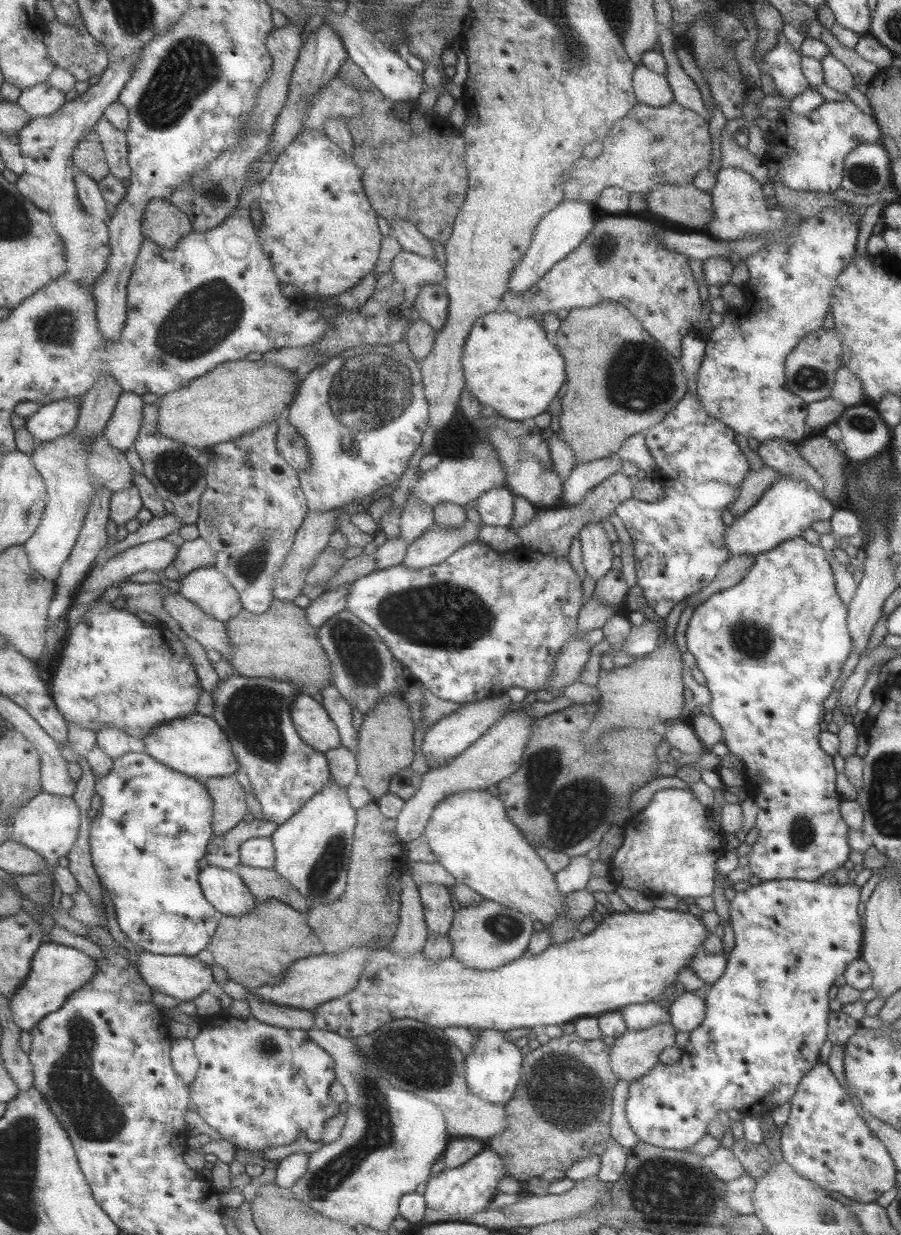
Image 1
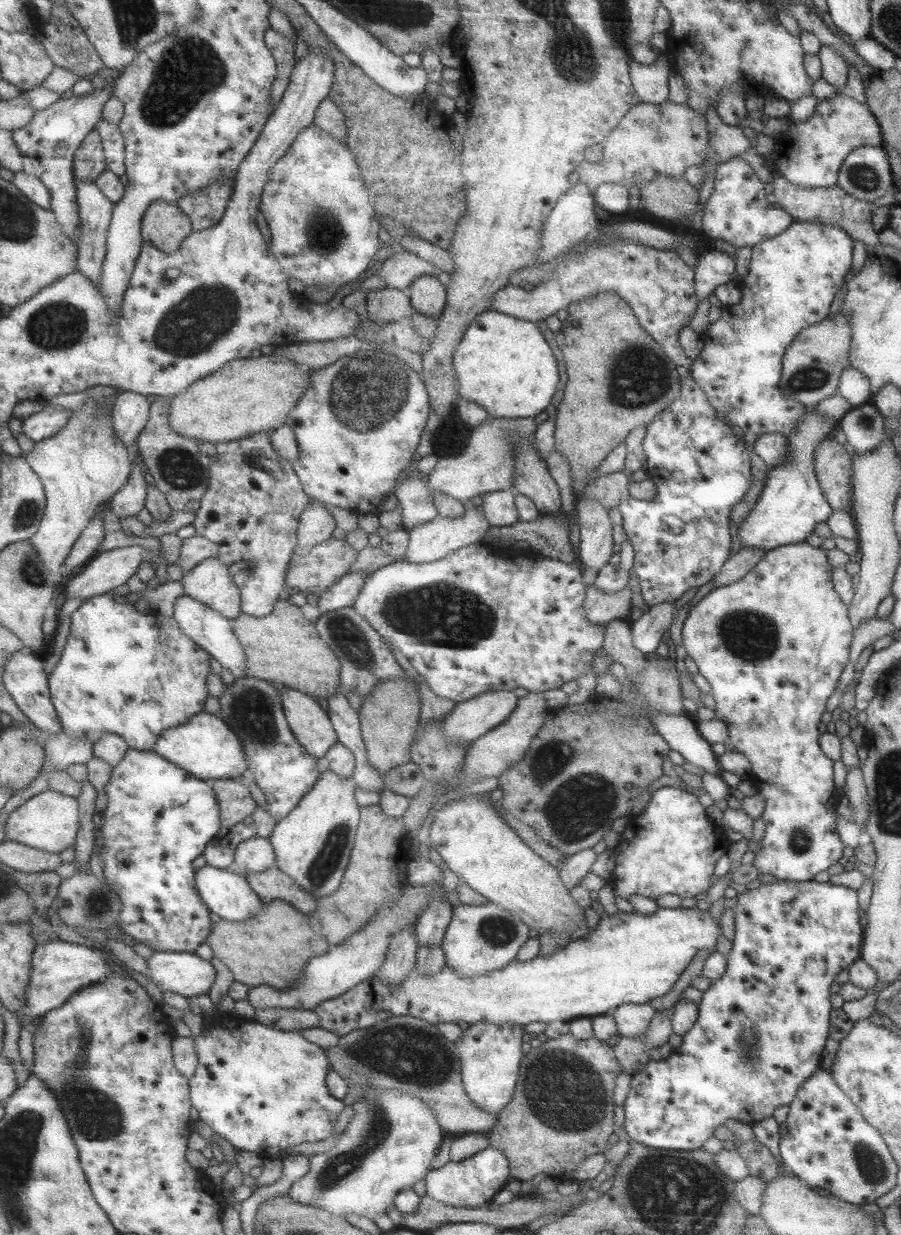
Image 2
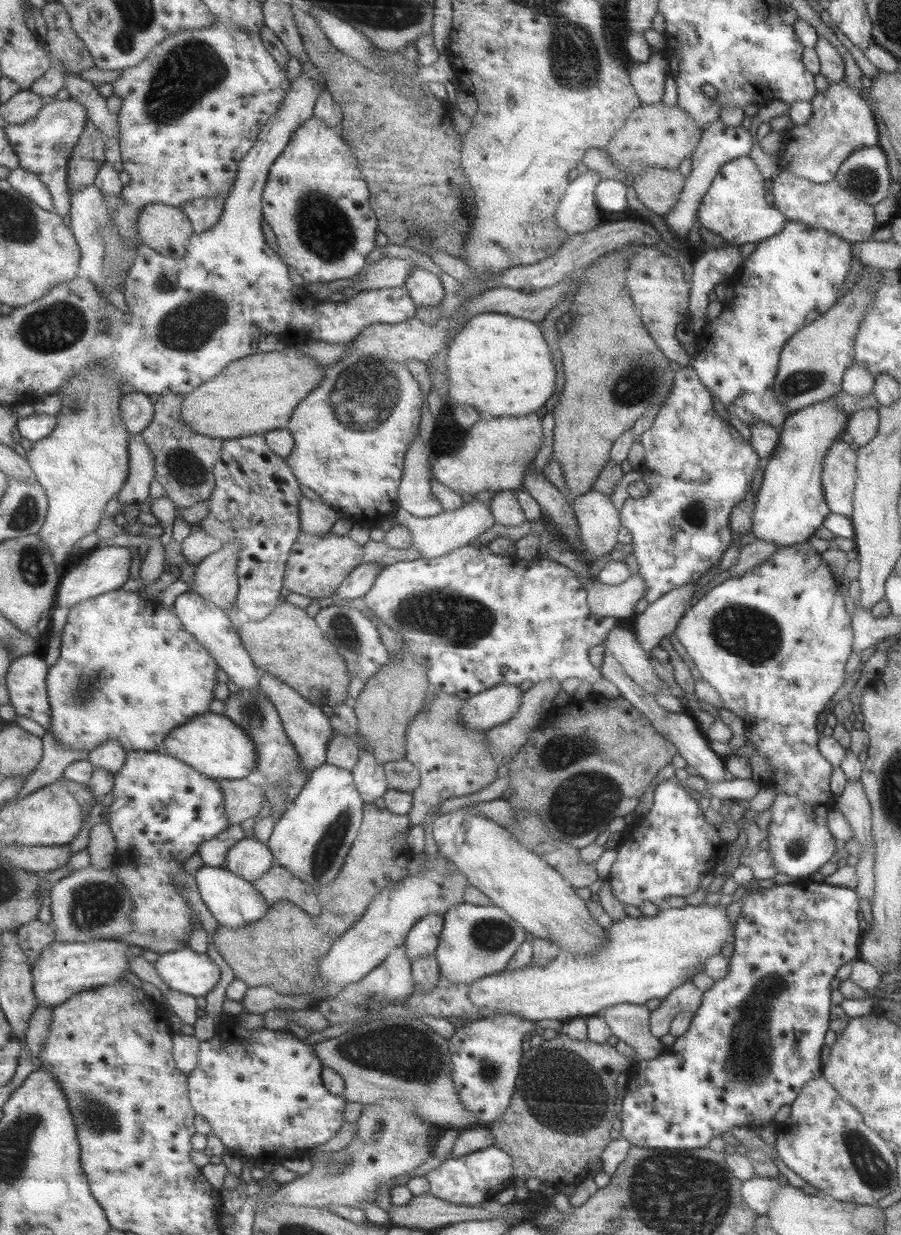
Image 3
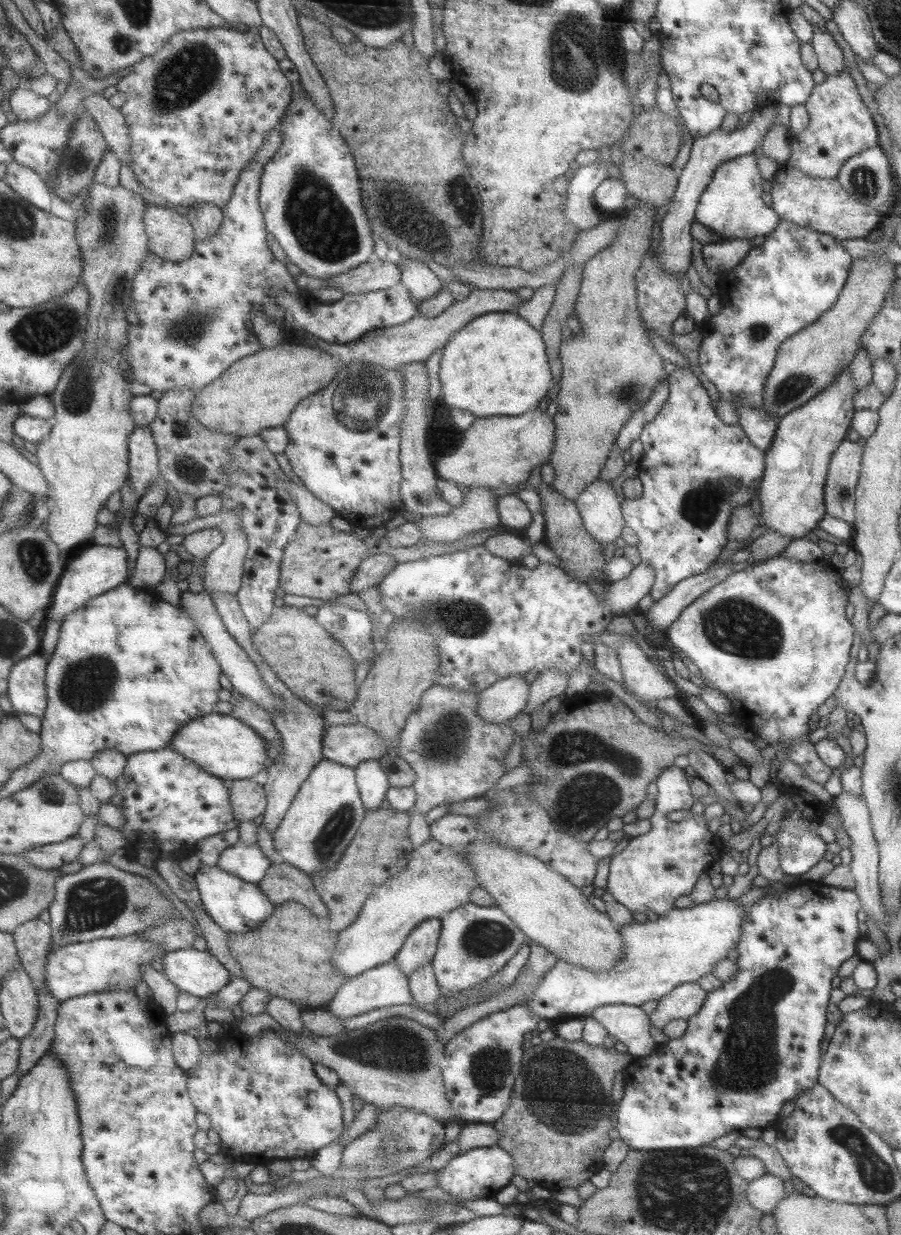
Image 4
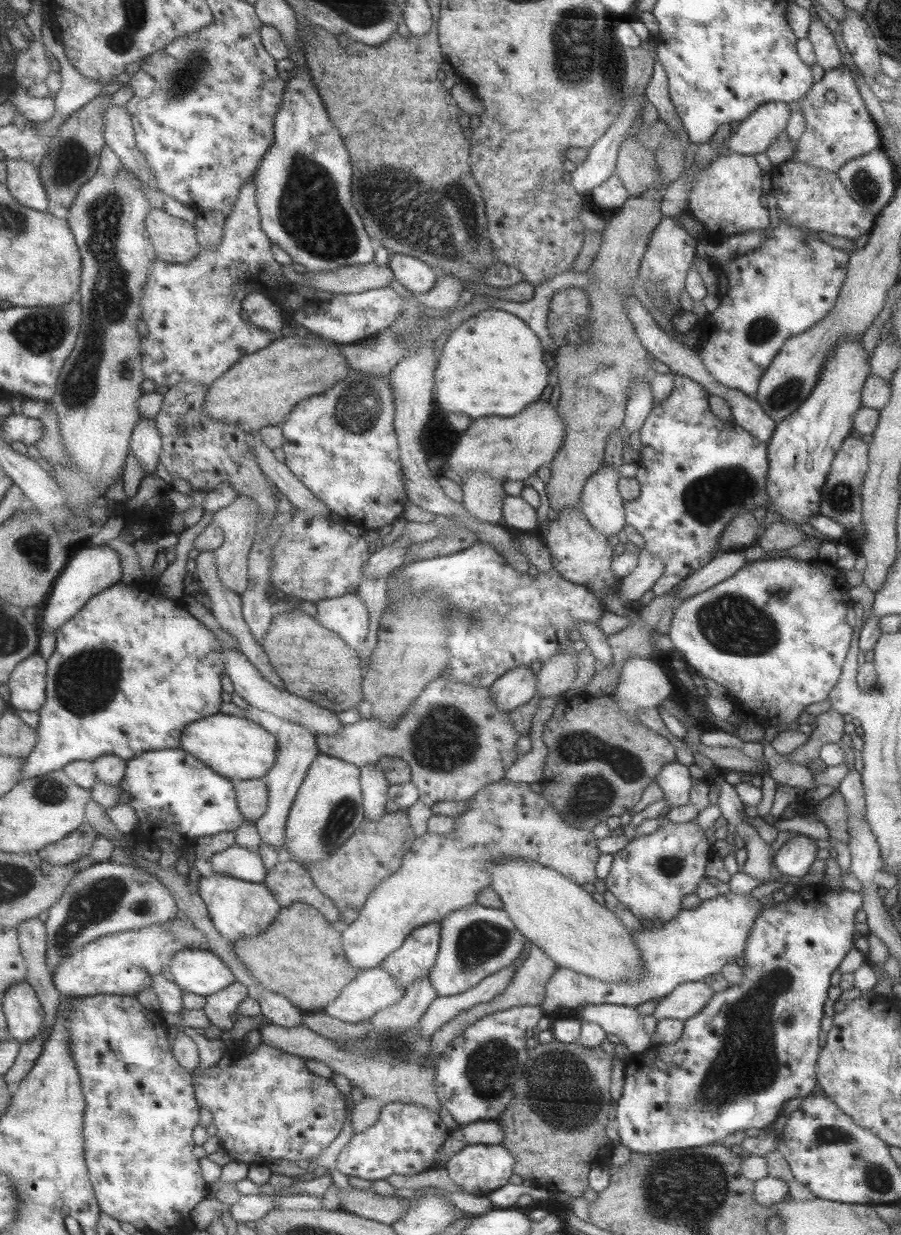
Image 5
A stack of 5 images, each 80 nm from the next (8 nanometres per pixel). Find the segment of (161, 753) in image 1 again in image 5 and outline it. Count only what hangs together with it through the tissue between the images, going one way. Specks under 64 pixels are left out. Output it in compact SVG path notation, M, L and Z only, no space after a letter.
M217 713L189 724L183 732L181 749L223 776L236 781L265 778L277 763L279 755L278 736L267 732L263 726L255 724L244 716Z

